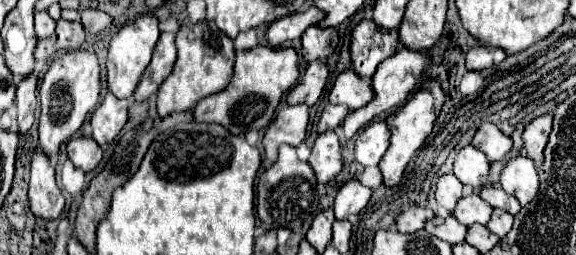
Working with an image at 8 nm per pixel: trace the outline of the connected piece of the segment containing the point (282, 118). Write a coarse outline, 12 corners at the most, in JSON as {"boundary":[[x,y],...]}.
{"boundary":[[284,106],[262,138],[266,160],[306,138],[308,106]]}

